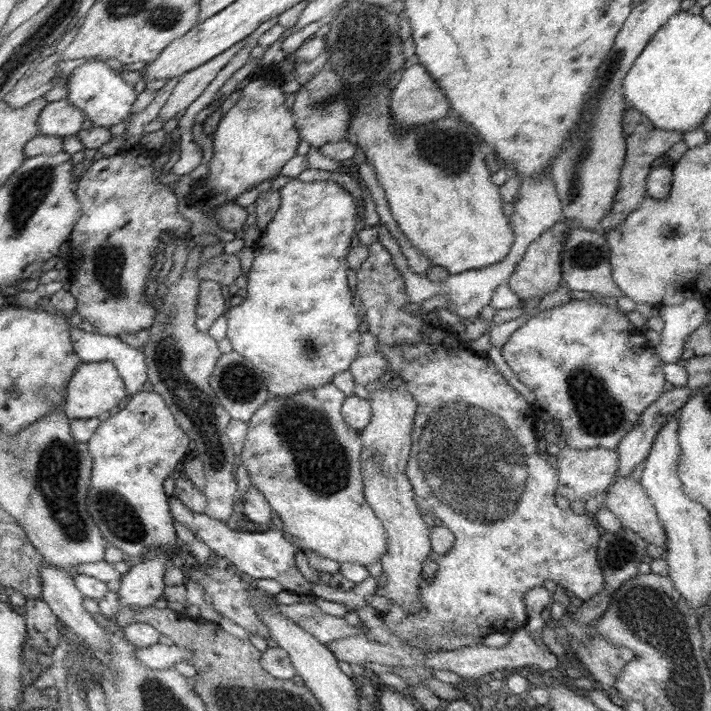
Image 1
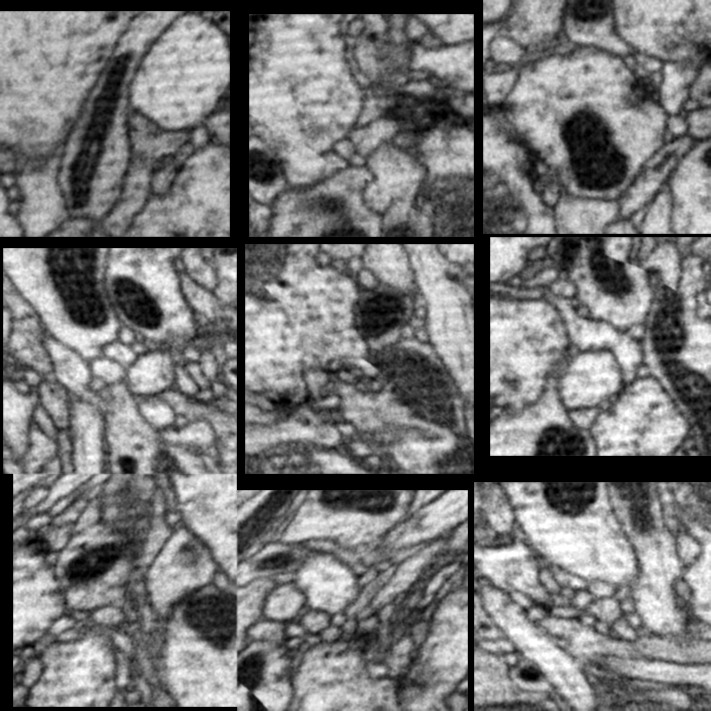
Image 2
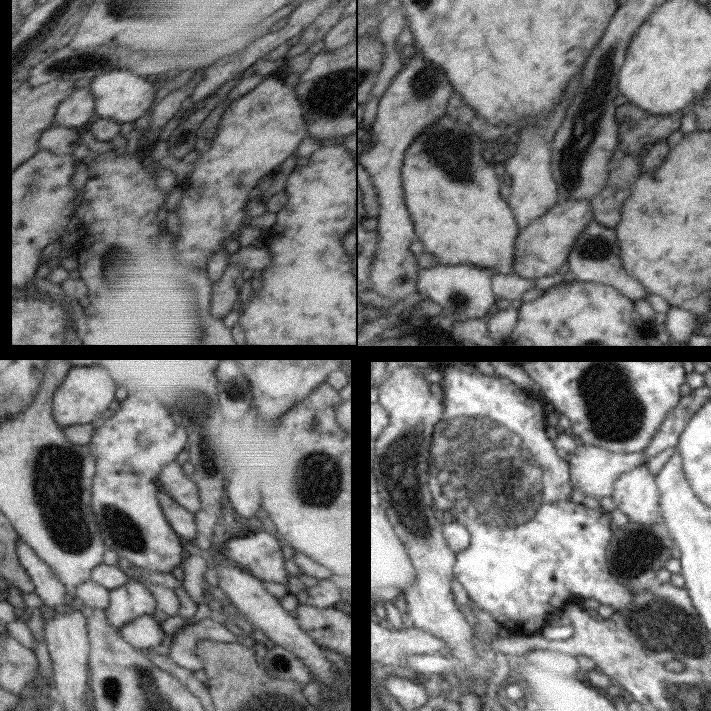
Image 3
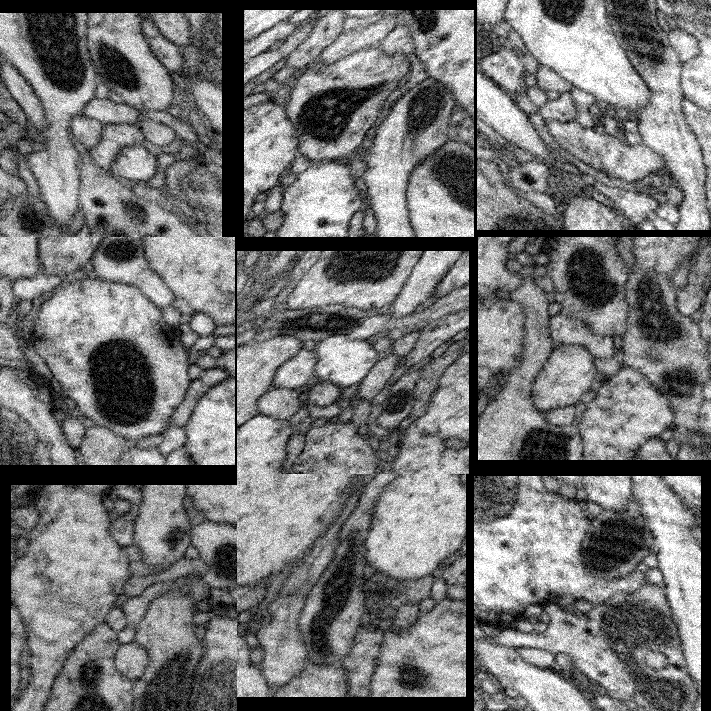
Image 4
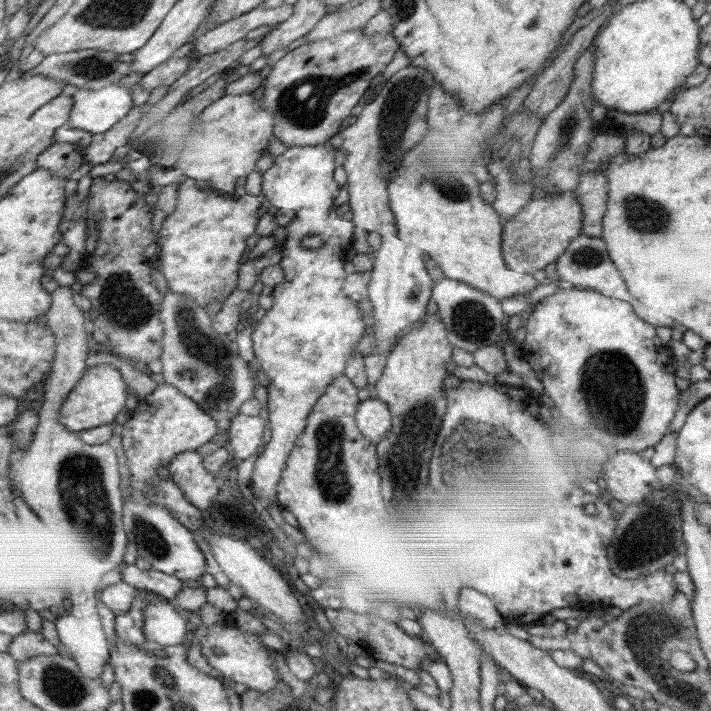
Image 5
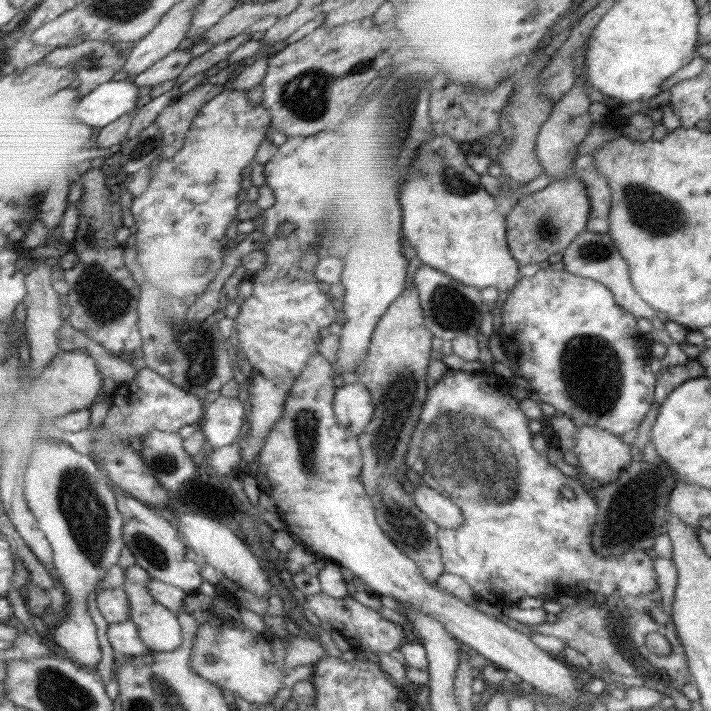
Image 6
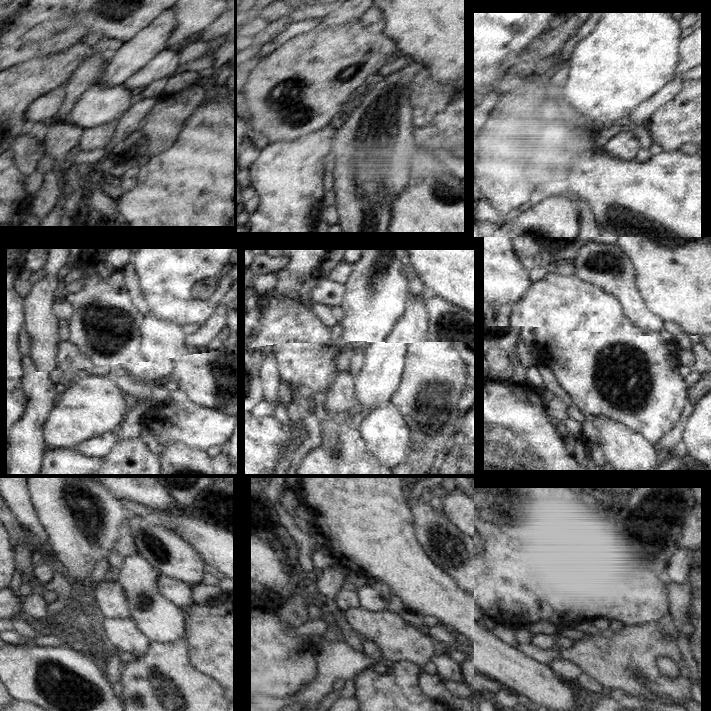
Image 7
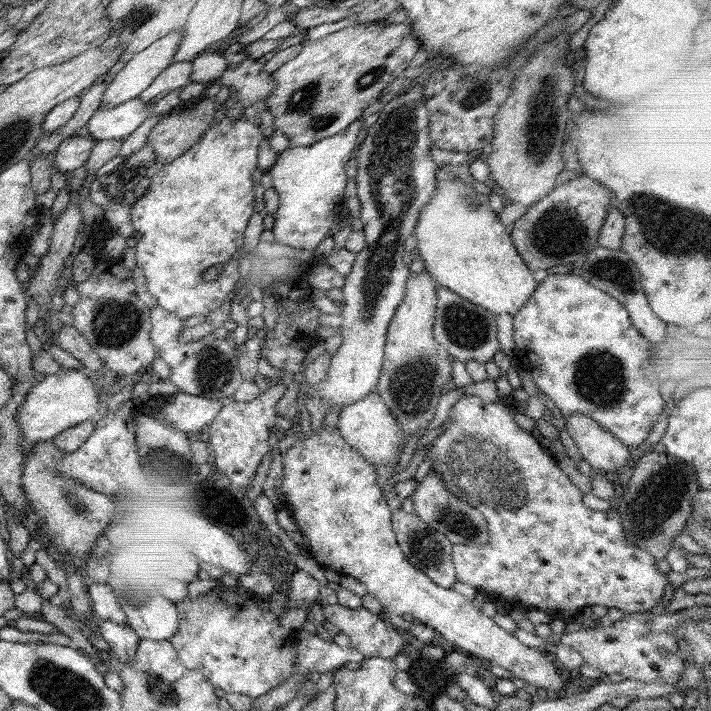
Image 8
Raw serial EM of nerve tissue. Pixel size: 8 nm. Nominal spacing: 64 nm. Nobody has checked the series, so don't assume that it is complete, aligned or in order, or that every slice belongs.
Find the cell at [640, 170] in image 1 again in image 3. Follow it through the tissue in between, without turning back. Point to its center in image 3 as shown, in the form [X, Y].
[640, 128]

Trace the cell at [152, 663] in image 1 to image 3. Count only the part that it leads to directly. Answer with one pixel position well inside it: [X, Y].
[183, 653]

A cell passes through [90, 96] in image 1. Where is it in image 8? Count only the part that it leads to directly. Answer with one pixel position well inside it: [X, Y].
[115, 123]

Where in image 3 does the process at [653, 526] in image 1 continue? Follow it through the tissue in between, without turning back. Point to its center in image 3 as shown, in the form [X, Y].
[637, 494]

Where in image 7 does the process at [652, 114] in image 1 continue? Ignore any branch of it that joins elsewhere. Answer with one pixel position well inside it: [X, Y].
[636, 50]

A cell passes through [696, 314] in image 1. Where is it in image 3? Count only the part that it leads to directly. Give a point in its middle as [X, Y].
[681, 324]

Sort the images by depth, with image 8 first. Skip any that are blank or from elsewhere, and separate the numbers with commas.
8, 7, 6, 5, 4, 3, 2, 1

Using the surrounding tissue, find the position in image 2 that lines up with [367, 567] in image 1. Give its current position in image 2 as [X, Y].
[613, 581]

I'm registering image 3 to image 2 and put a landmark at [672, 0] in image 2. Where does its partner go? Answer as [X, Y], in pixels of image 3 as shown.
[675, 237]

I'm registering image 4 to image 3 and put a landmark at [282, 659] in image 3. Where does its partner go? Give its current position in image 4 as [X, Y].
[527, 174]

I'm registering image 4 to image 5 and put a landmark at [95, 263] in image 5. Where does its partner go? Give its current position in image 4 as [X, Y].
[559, 245]

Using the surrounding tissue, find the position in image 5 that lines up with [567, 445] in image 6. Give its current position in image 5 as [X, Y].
[590, 460]

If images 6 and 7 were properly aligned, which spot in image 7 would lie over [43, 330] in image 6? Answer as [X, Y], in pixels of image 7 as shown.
[45, 353]

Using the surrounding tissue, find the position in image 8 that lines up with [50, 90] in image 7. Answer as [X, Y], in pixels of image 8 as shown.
[66, 101]

